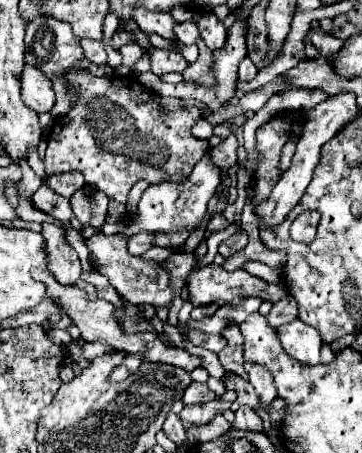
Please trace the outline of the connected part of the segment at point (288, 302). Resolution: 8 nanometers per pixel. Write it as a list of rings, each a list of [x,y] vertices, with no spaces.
[[[286,295],[284,299],[280,299],[272,311],[268,313],[266,321],[272,329],[280,327],[282,323],[288,323],[288,321],[294,321],[296,319],[296,313],[298,313],[298,307],[294,307],[294,299],[290,299],[290,295]]]

